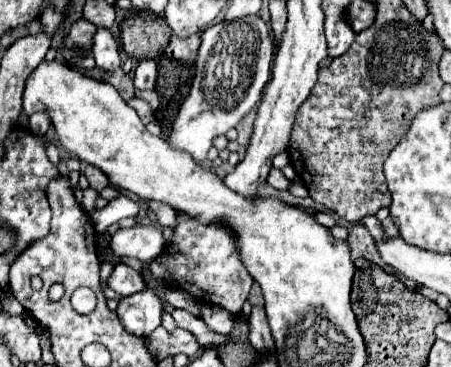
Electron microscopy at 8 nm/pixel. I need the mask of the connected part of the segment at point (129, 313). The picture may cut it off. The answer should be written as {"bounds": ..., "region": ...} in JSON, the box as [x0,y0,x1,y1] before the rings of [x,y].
{"bounds":[117,289,163,337],"region":[[[145,289],[131,297],[125,297],[119,301],[117,307],[121,325],[129,333],[139,337],[147,337],[151,331],[155,331],[161,325],[161,311],[163,303],[153,289]]]}

